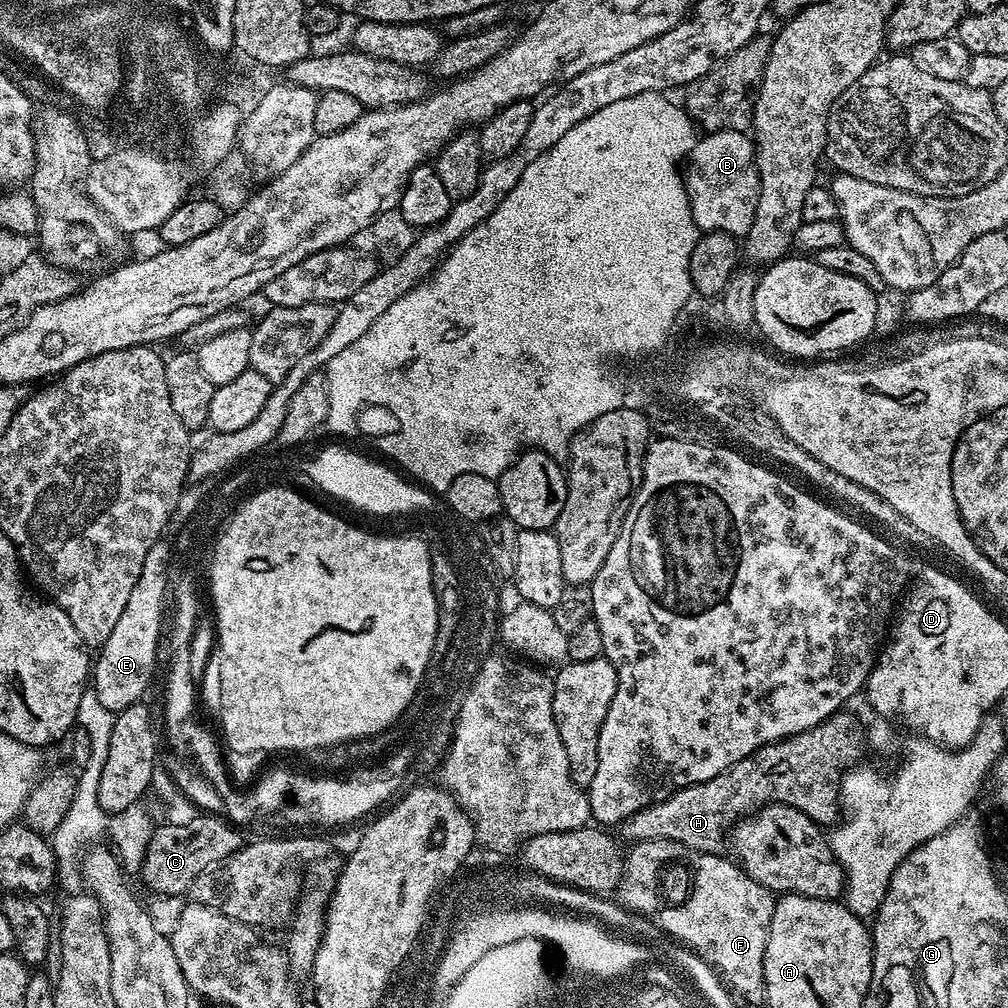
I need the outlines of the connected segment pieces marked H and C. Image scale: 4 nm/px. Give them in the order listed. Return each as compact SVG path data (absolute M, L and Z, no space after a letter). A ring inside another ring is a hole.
M841 710L810 730L799 732L788 736L785 740L779 740L754 750L754 754L742 758L742 762L738 762L727 772L718 774L706 782L698 782L688 788L676 789L661 804L651 804L619 825L619 835L621 837L624 835L628 842L669 840L686 846L696 854L720 854L725 851L725 837L731 833L732 825L743 820L745 816L759 812L767 804L785 804L791 808L797 808L799 812L806 814L821 826L835 825L838 820L840 781L845 771L851 769L859 761L856 759L864 752L864 740L866 744L866 728L864 732L863 726L848 713L848 710Z
M200 814L196 817L193 823L186 826L174 826L167 822L161 823L153 831L152 837L149 840L148 849L145 852L144 864L139 872L139 879L144 879L144 884L152 892L157 892L160 896L181 896L183 897L189 886L194 882L194 878L198 878L198 874L202 874L208 868L212 868L216 864L220 864L226 858L230 858L242 846L242 839L227 824L226 821L220 820L216 814Z

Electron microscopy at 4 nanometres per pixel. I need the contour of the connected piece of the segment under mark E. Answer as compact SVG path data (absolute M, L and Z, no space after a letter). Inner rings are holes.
M161 542L150 546L146 554L146 562L142 562L142 574L138 574L138 582L134 582L134 590L130 593L130 602L126 602L126 610L122 610L122 618L114 626L110 638L98 649L97 658L94 660L94 667L90 672L90 684L106 710L117 713L126 710L132 704L139 704L145 699L144 691L152 680L152 671L156 668L156 656L160 648L160 621L164 616L166 607L166 578L168 562L173 556L174 548Z

